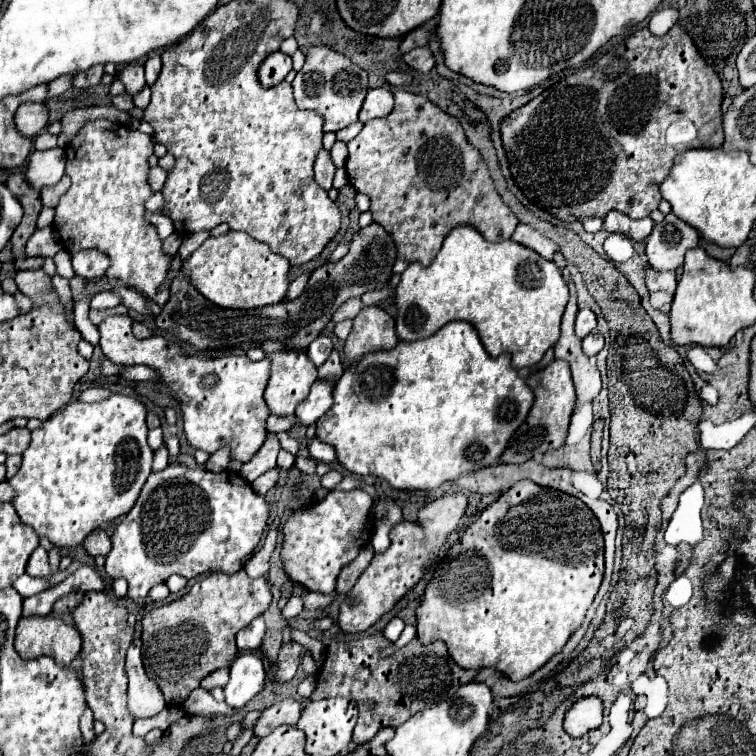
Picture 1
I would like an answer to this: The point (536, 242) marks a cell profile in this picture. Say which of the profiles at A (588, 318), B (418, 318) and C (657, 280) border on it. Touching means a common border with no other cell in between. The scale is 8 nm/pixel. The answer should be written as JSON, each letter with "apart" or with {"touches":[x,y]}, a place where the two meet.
{"A":"apart","B":{"touches":[531,249]},"C":"apart"}

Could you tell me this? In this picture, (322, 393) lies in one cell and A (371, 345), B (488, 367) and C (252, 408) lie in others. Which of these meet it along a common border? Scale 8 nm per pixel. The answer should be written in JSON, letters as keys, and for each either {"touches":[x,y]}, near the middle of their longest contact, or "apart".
{"A":"apart","B":{"touches":[328,409]},"C":"apart"}

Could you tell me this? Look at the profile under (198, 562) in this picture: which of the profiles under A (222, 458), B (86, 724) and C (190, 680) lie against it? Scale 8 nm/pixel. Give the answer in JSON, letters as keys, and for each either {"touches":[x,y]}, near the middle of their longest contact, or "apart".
{"A":{"touches":[215,471]},"B":"apart","C":{"touches":[218,571]}}

